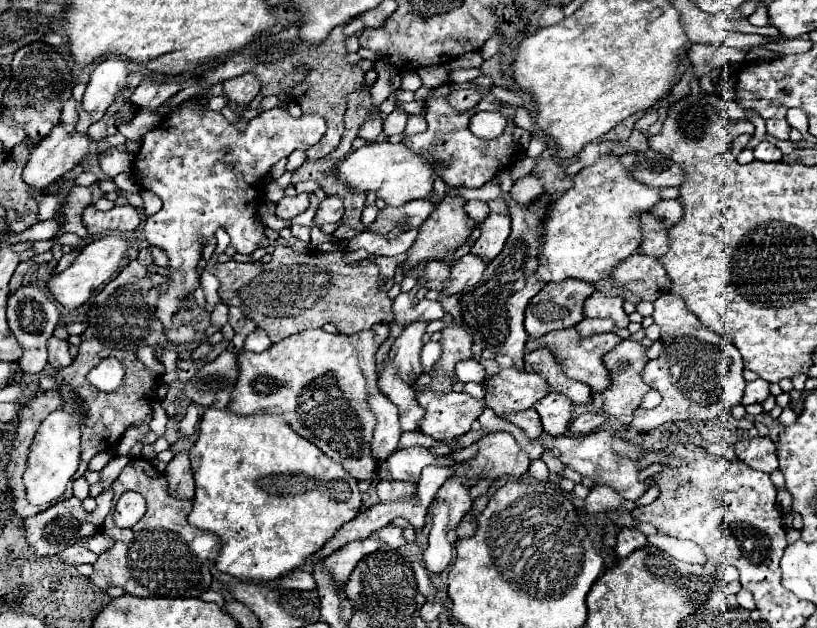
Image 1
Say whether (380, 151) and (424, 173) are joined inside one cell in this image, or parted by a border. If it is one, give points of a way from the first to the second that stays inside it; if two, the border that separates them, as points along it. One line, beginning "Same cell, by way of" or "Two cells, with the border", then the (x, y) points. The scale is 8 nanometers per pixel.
Same cell, by way of (394, 169)

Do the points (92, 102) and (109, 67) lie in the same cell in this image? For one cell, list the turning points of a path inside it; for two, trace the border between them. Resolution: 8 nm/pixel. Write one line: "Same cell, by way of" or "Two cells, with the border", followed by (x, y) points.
Same cell, by way of (97, 85)

